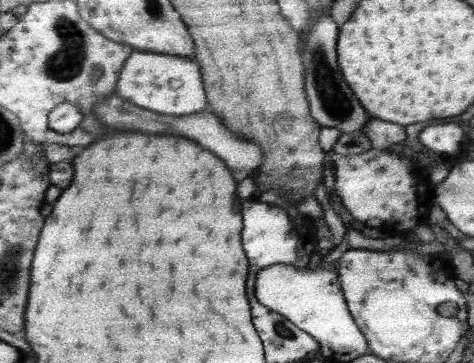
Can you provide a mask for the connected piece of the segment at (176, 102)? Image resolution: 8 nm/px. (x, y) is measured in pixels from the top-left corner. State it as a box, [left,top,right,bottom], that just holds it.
[117,51,210,115]

